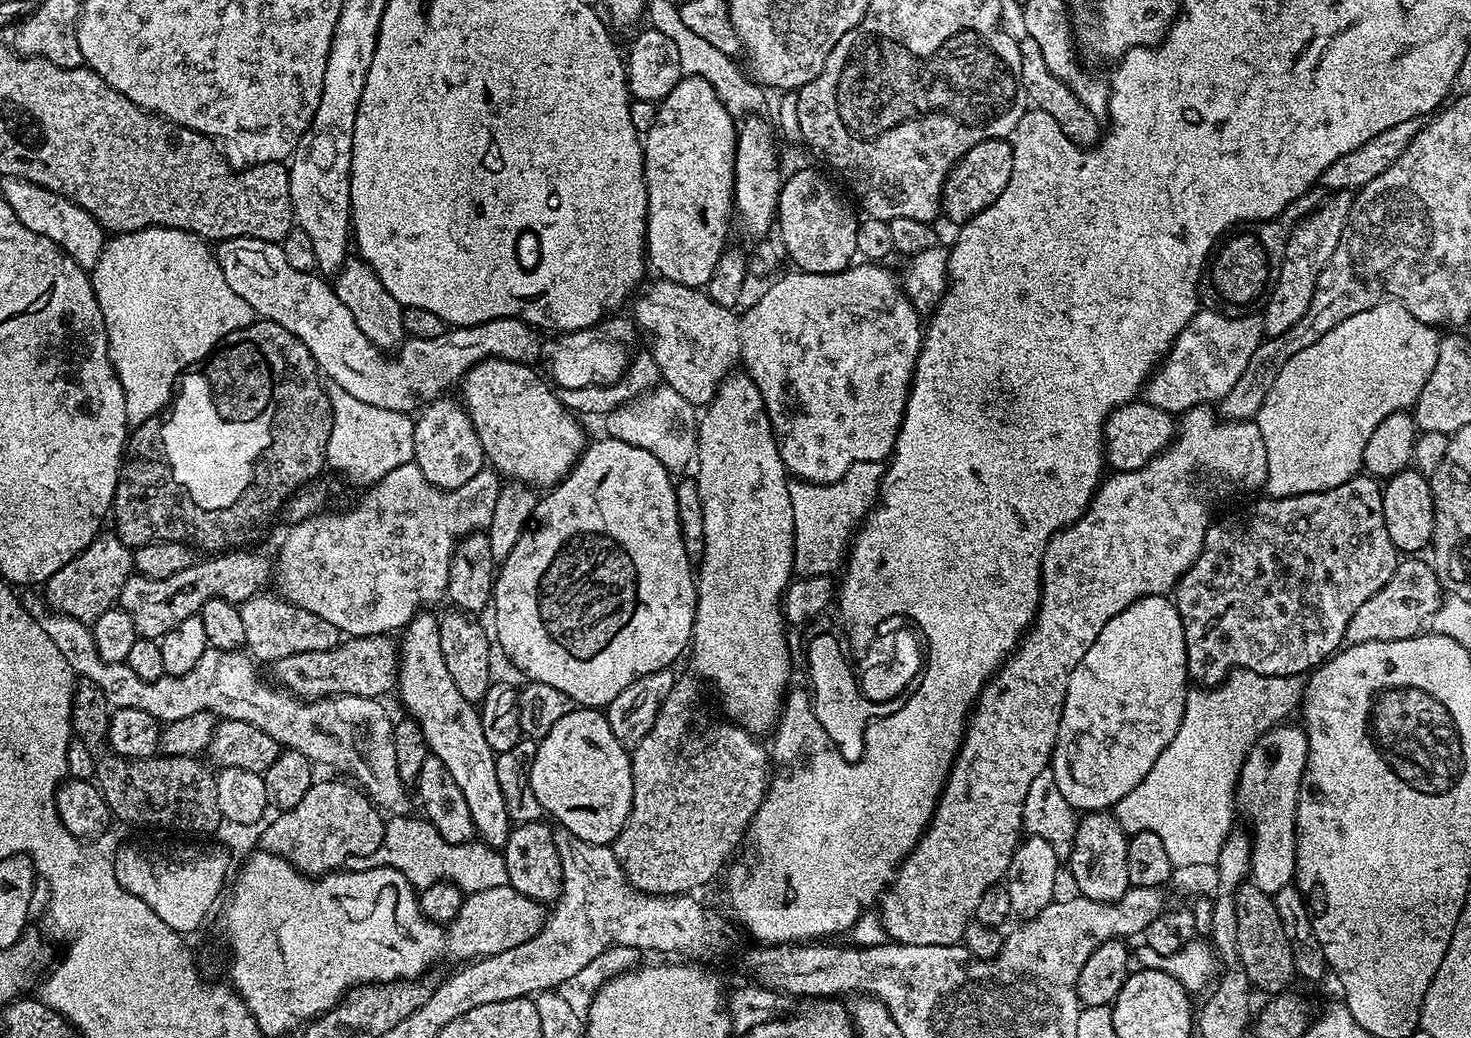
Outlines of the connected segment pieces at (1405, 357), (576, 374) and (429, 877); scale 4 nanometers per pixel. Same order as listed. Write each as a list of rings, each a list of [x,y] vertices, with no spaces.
[[[1384,300],[1378,306],[1370,306],[1370,310],[1362,310],[1362,314],[1346,318],[1346,322],[1338,322],[1318,342],[1306,346],[1306,350],[1298,350],[1278,370],[1266,402],[1262,402],[1254,417],[1258,430],[1262,430],[1262,442],[1266,442],[1267,495],[1275,498],[1325,492],[1361,475],[1366,442],[1378,430],[1378,422],[1395,412],[1411,409],[1418,394],[1422,394],[1422,386],[1426,386],[1430,370],[1438,362],[1440,338],[1441,333],[1433,325],[1414,318],[1400,301]]]
[[[239,236],[219,241],[214,255],[226,282],[230,282],[230,290],[249,304],[259,319],[278,322],[278,326],[297,336],[306,350],[310,350],[316,367],[333,385],[361,402],[388,411],[412,414],[423,409],[424,405],[441,399],[451,384],[459,385],[464,375],[483,360],[509,360],[532,366],[544,355],[548,363],[547,375],[556,378],[555,385],[559,389],[613,384],[622,378],[637,347],[636,321],[627,315],[613,315],[593,328],[566,332],[545,344],[540,341],[541,333],[525,320],[503,316],[469,328],[449,327],[438,338],[405,339],[393,355],[397,356],[387,360],[384,357],[387,355],[358,330],[354,314],[342,306],[342,298],[338,298],[335,287],[323,275],[294,270],[294,266],[290,266],[283,243]]]
[[[410,814],[392,816],[385,823],[382,846],[370,857],[373,865],[398,870],[417,890],[445,882],[458,885],[464,894],[508,886],[506,862],[497,849],[483,842],[446,842],[446,838],[440,836],[440,832],[427,818],[413,818]]]

